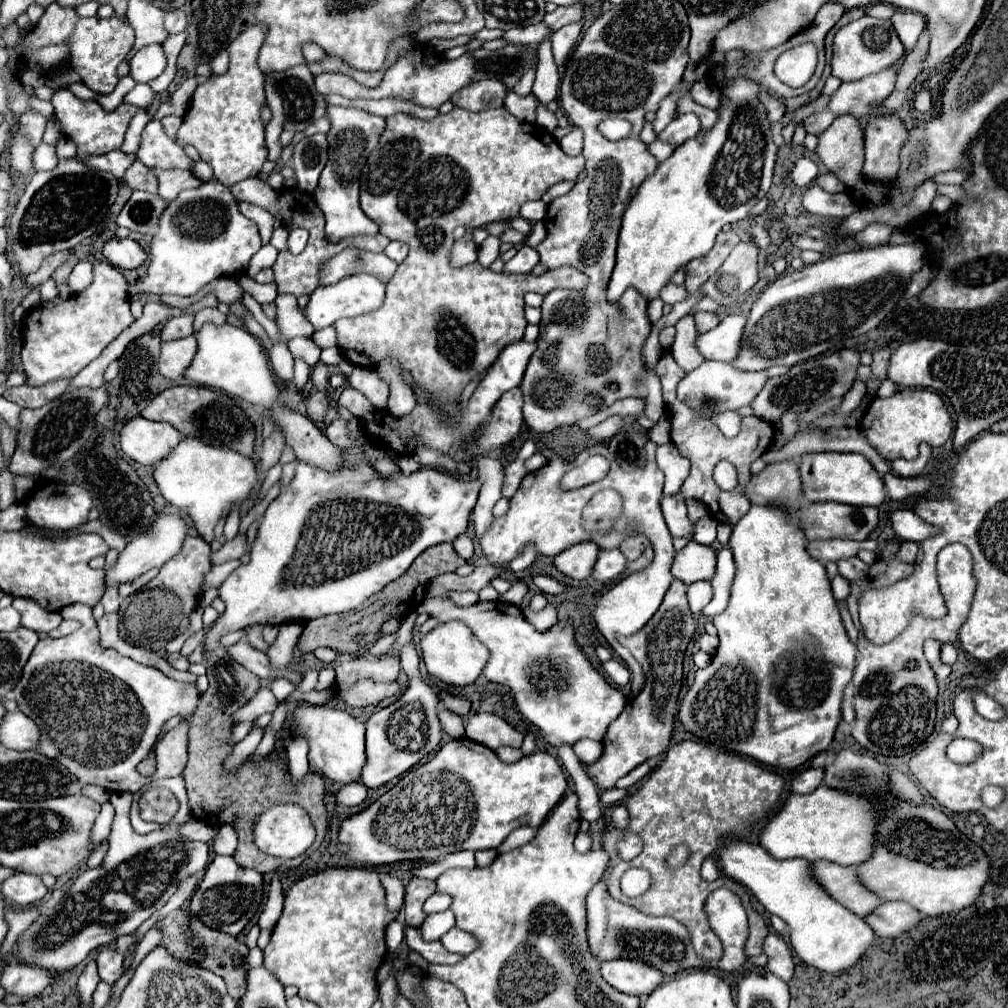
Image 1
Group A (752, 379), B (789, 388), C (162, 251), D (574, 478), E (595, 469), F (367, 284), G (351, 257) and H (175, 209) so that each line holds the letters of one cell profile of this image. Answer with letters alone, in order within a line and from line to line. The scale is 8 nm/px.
A
B
C H
D E
F
G

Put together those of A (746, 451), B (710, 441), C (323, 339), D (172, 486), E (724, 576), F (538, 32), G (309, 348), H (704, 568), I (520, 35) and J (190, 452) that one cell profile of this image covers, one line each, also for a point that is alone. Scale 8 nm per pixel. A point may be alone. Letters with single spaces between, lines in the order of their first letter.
A B
C
D J
E
F I
G
H

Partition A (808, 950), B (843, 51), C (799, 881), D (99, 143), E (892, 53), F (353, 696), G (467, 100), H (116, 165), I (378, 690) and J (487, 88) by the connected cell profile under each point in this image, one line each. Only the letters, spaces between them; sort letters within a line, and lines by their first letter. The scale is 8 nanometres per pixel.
A C
B E
D
F I
G J
H

